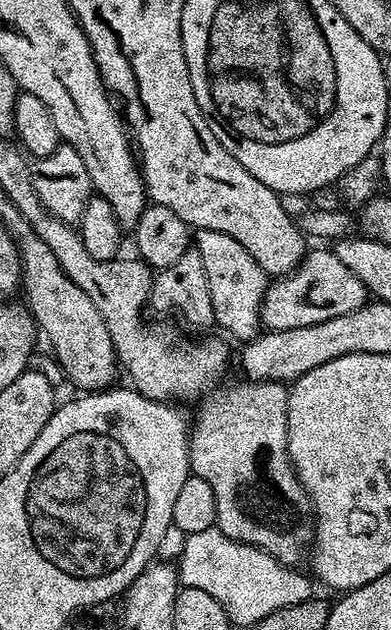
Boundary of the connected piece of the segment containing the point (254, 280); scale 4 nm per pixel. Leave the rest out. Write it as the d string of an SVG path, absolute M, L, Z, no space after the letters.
M196 231L194 245L198 253L202 253L202 261L206 264L206 281L210 281L210 301L214 305L215 326L229 331L239 341L247 341L261 334L260 306L264 294L268 291L269 275L262 265L246 253L234 237L221 231Z

